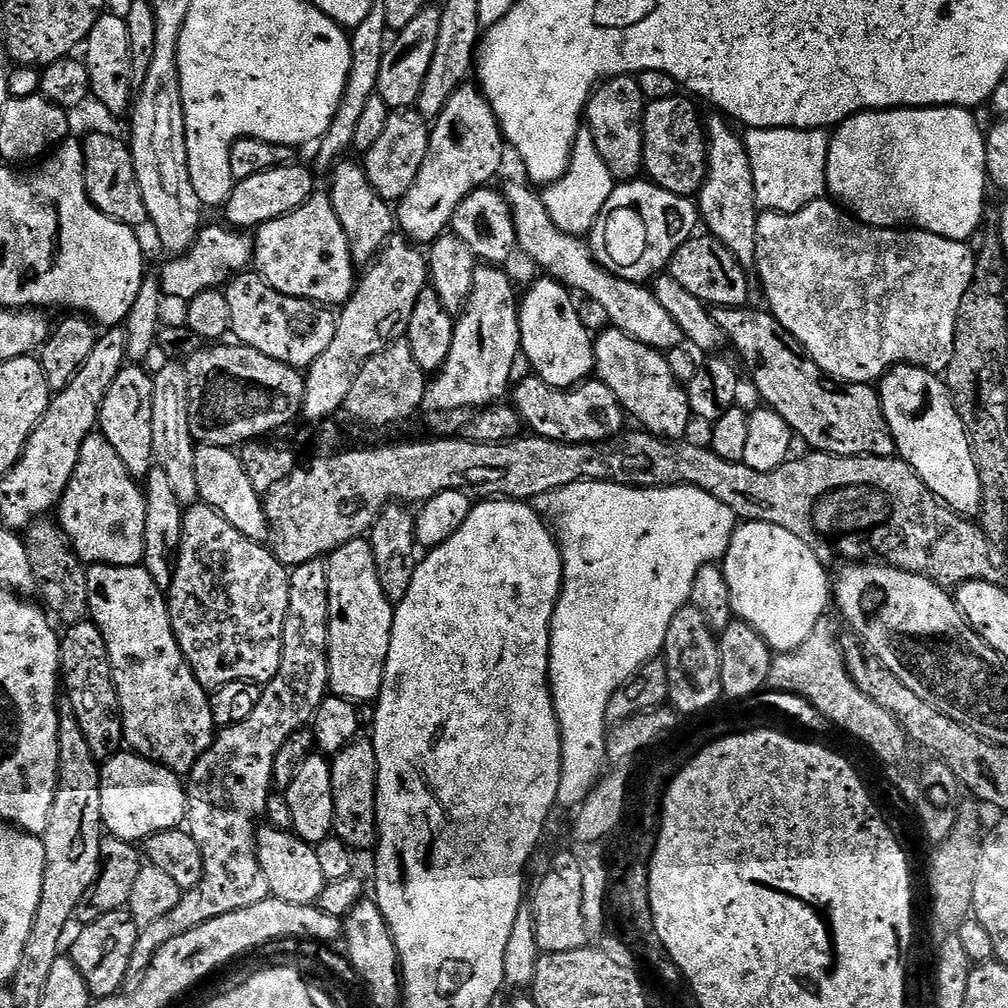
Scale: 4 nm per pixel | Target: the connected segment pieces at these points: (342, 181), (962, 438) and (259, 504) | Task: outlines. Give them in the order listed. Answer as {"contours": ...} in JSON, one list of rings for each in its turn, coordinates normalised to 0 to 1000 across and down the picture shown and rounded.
{"contours":[[[[338,161],[329,169],[327,197],[331,204],[331,212],[335,212],[335,220],[339,220],[339,228],[343,228],[350,263],[365,264],[380,250],[394,229],[393,211],[390,203],[379,197],[371,188],[371,185],[367,185],[367,177],[360,162],[345,162]]],[[[897,363],[880,370],[877,376],[872,378],[871,388],[892,455],[905,463],[934,500],[957,514],[971,513],[974,478],[970,478],[970,462],[966,462],[966,450],[962,446],[960,432],[954,423],[954,415],[950,415],[939,380],[932,372],[922,371],[915,365]]],[[[203,440],[195,443],[194,465],[196,466],[196,490],[201,499],[209,502],[232,526],[244,530],[249,536],[265,537],[268,532],[266,510],[259,489],[248,482],[248,474],[244,474],[244,466],[240,462],[237,451],[229,444],[217,444]]]]}

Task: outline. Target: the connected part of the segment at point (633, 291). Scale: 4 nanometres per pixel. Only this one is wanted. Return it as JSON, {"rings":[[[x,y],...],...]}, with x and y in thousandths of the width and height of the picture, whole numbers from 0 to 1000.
{"rings":[[[523,182],[520,183],[508,183],[502,187],[515,249],[521,250],[540,269],[537,271],[556,279],[568,291],[576,290],[577,293],[584,294],[603,313],[602,320],[625,331],[625,335],[648,347],[664,347],[663,345],[671,345],[674,341],[678,342],[679,331],[673,319],[669,319],[669,315],[665,315],[665,312],[654,303],[648,287],[639,282],[618,278],[601,269],[593,259],[587,257],[586,245],[576,235],[562,232],[554,228],[554,224],[550,224],[550,216],[546,216],[546,208],[542,208],[539,193]]]}

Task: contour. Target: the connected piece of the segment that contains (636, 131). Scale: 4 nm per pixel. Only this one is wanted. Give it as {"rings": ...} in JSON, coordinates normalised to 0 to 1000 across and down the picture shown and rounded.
{"rings":[[[630,74],[611,75],[601,79],[583,100],[581,108],[581,127],[597,153],[597,161],[605,169],[608,179],[622,181],[632,178],[639,171],[639,109],[641,100],[635,80]]]}

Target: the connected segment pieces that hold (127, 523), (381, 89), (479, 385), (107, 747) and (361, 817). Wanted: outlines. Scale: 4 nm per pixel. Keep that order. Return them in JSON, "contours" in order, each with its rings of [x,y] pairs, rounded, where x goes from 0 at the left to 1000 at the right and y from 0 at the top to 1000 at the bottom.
{"contours":[[[[92,431],[85,435],[77,462],[58,501],[58,519],[84,561],[142,561],[145,534],[145,494],[136,473],[121,462],[117,446],[105,435]]],[[[423,7],[417,11],[415,18],[411,18],[411,22],[407,22],[407,26],[396,29],[384,45],[379,69],[375,69],[373,94],[379,97],[379,101],[383,101],[387,109],[412,108],[419,87],[423,85],[423,73],[427,73],[431,46],[435,46],[435,26],[438,26],[438,9]]],[[[496,264],[473,265],[470,288],[463,305],[452,317],[446,351],[421,390],[421,405],[424,408],[479,407],[505,392],[509,380],[508,368],[512,365],[512,356],[517,356],[518,346],[514,290],[512,294],[512,286],[500,269]]],[[[90,614],[70,620],[64,627],[67,628],[63,628],[60,641],[62,683],[65,693],[73,700],[73,708],[77,712],[77,720],[81,720],[81,728],[85,728],[89,748],[93,748],[97,756],[102,756],[124,741],[123,715],[119,713],[119,693],[113,681],[105,633],[101,633],[101,625],[97,625]]],[[[354,736],[329,755],[329,787],[333,800],[332,828],[350,843],[372,842],[377,827],[374,813],[375,746],[368,737]]]]}

